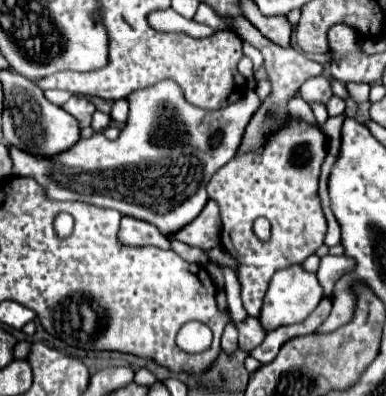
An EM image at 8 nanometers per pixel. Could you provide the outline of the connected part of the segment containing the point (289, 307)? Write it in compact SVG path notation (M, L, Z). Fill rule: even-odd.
M289 265L285 269L279 269L267 289L265 301L263 301L263 309L261 309L261 325L265 325L265 331L277 329L279 325L289 325L289 323L299 323L303 321L315 307L317 303L325 297L319 281L317 281L317 273L305 271L301 265Z

